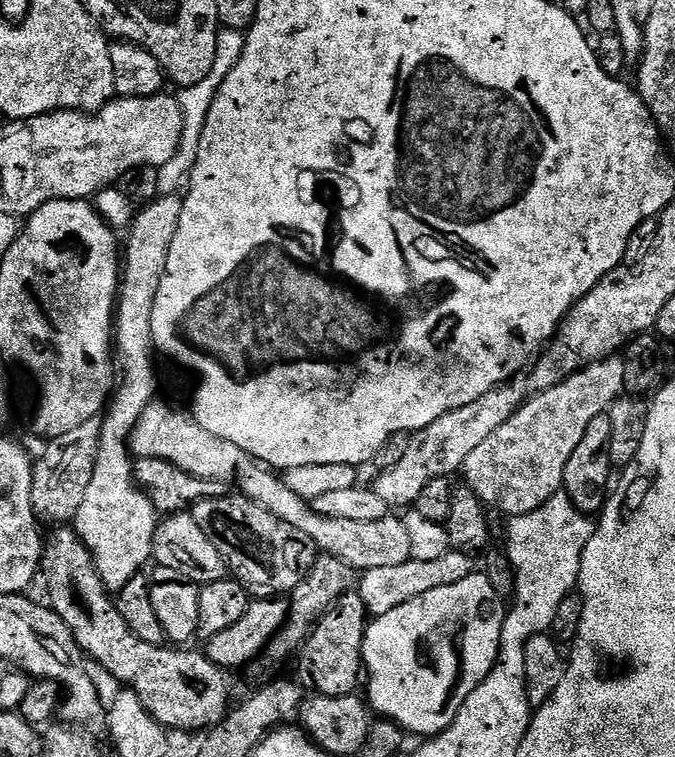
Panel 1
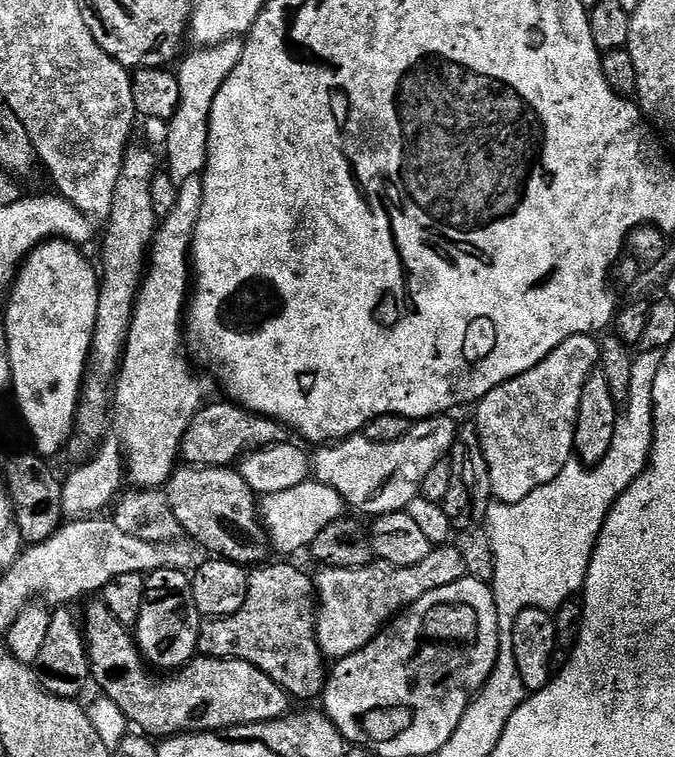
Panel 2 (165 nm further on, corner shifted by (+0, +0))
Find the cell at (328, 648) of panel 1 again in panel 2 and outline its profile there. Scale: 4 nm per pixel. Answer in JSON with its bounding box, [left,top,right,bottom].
[198,564,326,700]

